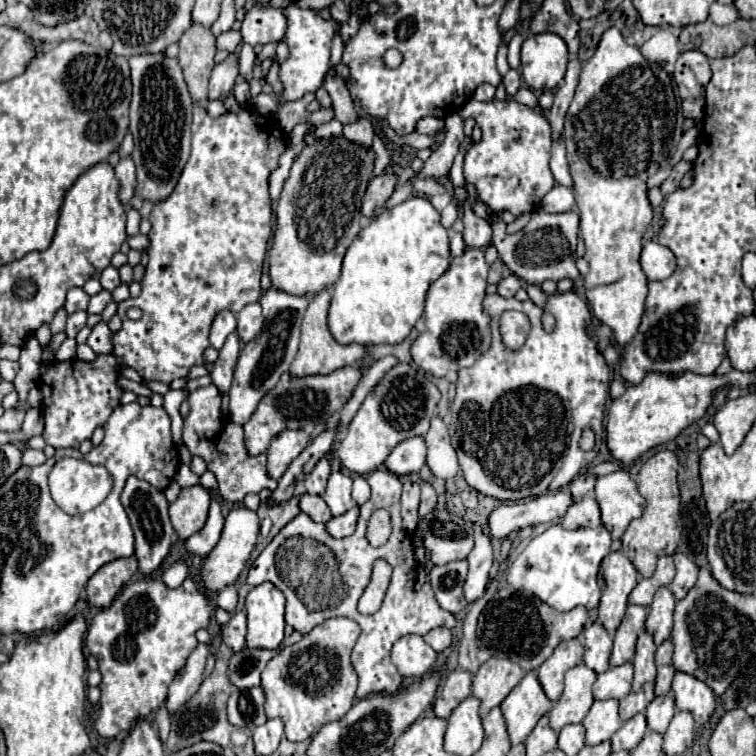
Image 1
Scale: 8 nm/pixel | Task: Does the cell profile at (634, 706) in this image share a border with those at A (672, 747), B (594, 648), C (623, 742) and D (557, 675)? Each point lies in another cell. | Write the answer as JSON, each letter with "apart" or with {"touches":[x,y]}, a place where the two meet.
{"A":"apart","B":"apart","C":{"touches":[633,716]},"D":"apart"}

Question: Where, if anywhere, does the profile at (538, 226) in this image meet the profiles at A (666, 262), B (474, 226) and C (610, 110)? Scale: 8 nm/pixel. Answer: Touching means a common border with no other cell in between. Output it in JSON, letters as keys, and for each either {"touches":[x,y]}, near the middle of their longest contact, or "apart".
{"A":"apart","B":{"touches":[492,232]},"C":{"touches":[578,222]}}

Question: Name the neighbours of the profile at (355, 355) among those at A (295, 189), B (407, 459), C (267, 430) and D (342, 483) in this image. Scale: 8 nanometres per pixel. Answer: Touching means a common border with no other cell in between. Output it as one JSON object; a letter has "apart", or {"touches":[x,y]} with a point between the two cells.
{"A":{"touches":[321,290]},"B":"apart","C":{"touches":[320,374]},"D":"apart"}

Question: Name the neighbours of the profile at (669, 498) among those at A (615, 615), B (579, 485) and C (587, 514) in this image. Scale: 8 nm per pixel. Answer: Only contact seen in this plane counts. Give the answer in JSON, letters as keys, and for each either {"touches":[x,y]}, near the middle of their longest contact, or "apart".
{"A":{"touches":[631,562]},"B":"apart","C":"apart"}

